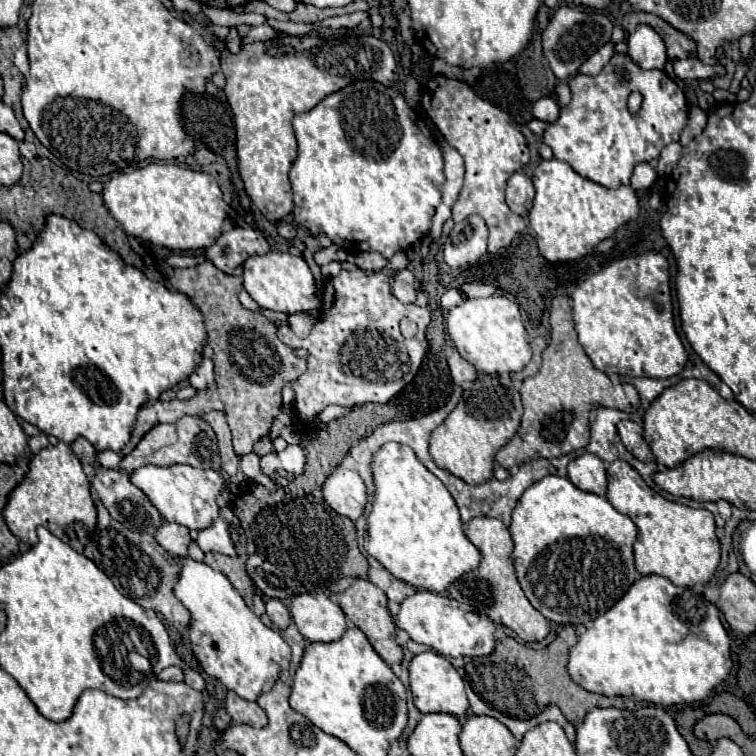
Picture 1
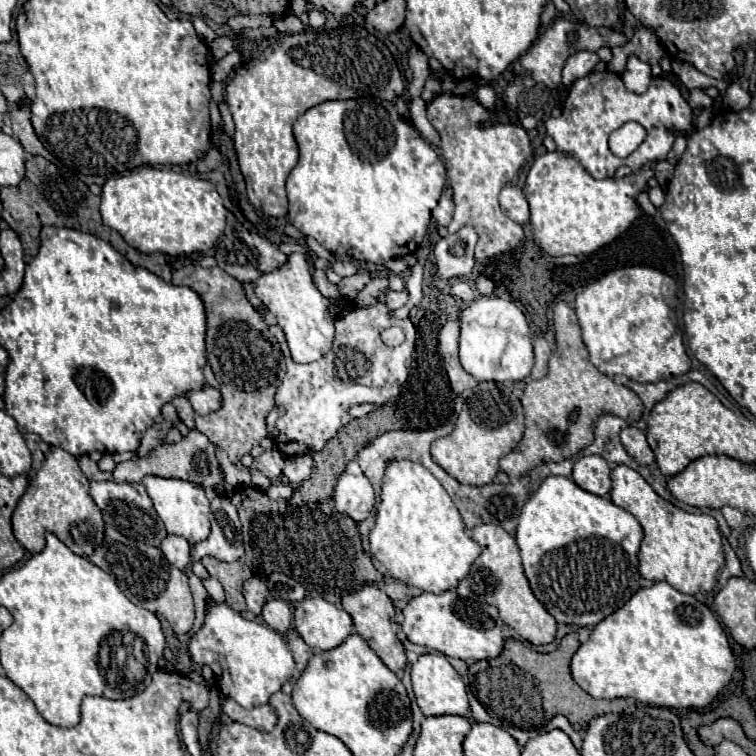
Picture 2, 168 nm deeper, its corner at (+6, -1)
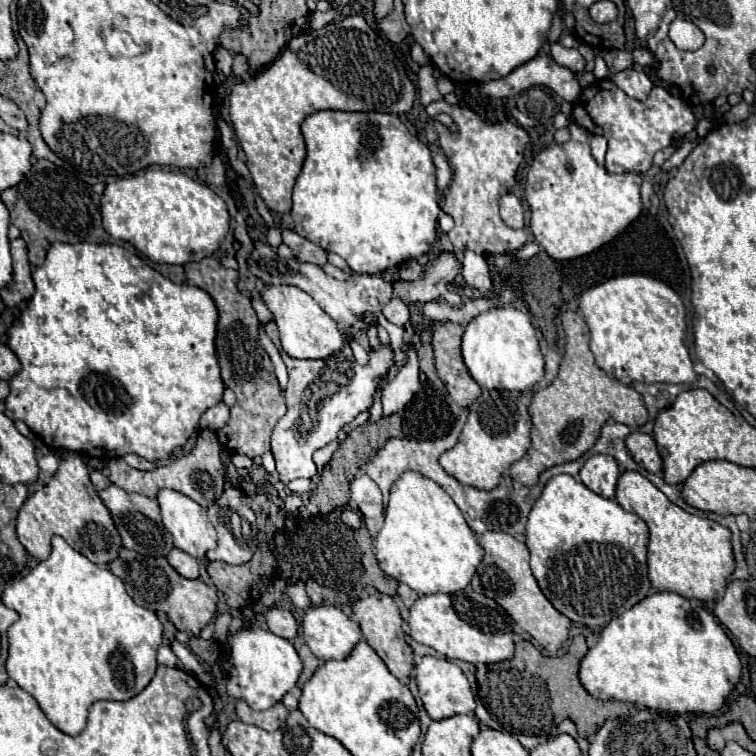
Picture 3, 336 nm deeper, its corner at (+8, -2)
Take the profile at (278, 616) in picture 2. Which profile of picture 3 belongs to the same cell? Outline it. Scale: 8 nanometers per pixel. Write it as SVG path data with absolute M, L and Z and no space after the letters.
M272 606L266 610L266 624L274 634L288 638L288 640L294 638L298 632L298 622L296 622L294 614L280 606Z

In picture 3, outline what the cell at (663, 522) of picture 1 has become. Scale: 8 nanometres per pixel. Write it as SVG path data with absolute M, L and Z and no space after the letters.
M624 470L616 486L616 502L638 514L650 530L648 542L648 578L656 590L676 592L684 598L714 602L724 596L726 580L734 572L730 530L708 518L698 518L672 504L648 478Z

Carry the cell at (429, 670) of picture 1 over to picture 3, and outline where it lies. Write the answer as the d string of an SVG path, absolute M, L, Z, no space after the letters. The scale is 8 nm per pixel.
M434 656L420 658L420 662L416 664L416 684L418 684L424 710L428 712L432 720L442 720L442 718L450 718L456 714L474 714L476 704L474 704L470 684L454 662L446 658L434 658Z

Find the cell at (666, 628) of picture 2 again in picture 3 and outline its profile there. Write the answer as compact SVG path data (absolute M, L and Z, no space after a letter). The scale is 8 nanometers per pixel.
M656 592L646 596L622 616L604 626L596 646L580 662L580 682L584 690L598 700L622 700L664 712L706 712L722 708L724 698L740 680L742 666L734 644L716 622L716 616L704 608L694 608L690 600L676 592Z

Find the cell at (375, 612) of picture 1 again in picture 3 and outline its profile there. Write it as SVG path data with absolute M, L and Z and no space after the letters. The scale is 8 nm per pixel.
M372 594L364 600L358 600L352 604L352 612L354 612L354 618L356 622L360 624L360 630L366 638L366 642L374 648L374 652L384 660L384 664L388 666L388 670L396 676L396 678L408 678L412 674L412 648L406 644L406 638L404 638L404 632L402 632L402 618L400 618L400 612L398 612L398 606L394 604L394 600L386 594Z

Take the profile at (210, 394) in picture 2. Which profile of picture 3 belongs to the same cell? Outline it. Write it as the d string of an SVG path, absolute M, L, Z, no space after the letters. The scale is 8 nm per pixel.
M218 402L216 406L208 408L202 418L200 418L200 428L208 428L208 430L218 430L220 426L224 426L224 422L228 420L230 408L224 402Z

